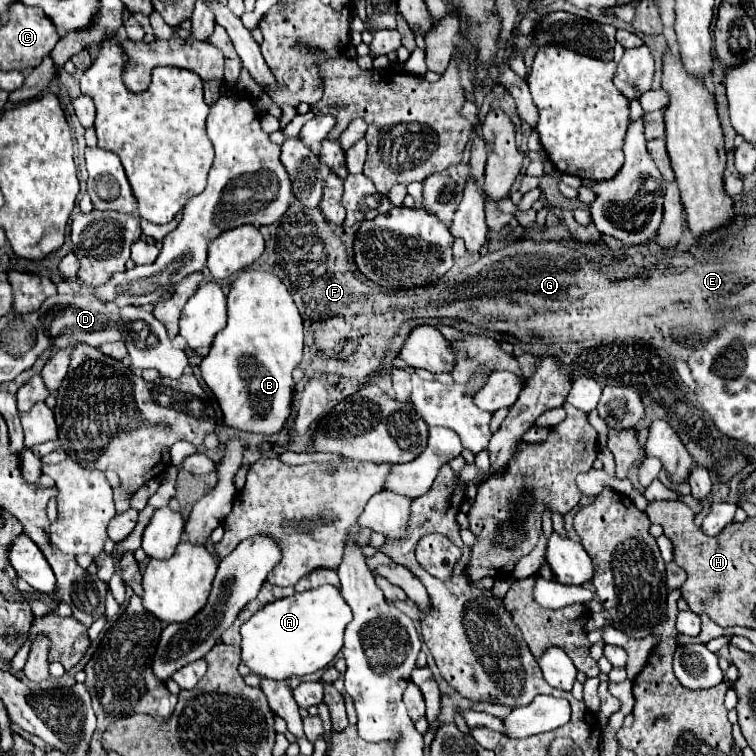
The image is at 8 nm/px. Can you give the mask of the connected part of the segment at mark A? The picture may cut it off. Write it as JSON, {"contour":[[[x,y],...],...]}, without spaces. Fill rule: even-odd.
{"contour":[[[330,584],[274,600],[242,624],[240,662],[252,674],[270,680],[288,680],[292,676],[312,674],[326,668],[336,658],[344,642],[344,628],[350,620],[352,612],[348,604],[340,596],[340,590]]]}

